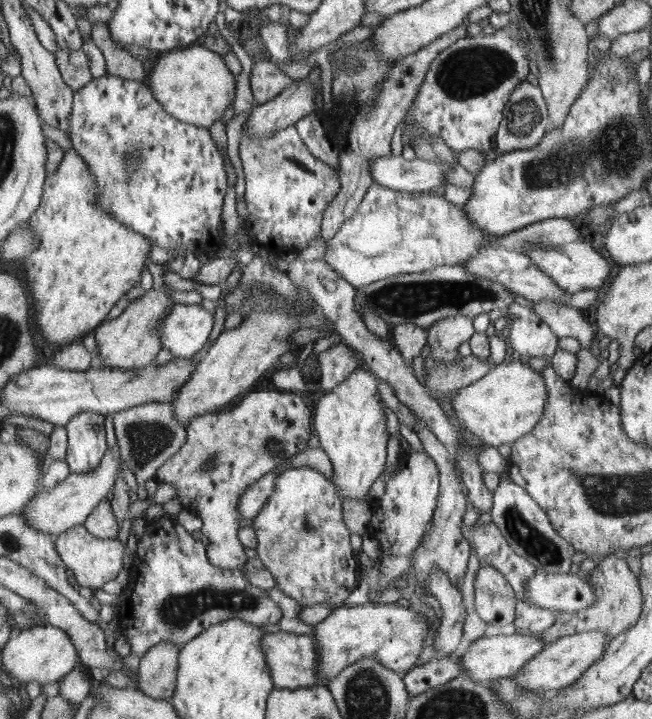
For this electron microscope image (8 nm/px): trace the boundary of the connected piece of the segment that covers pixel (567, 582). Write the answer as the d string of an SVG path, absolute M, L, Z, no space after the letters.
M537 570L536 576L528 581L522 600L554 612L576 612L596 602L594 590L583 573L552 574Z

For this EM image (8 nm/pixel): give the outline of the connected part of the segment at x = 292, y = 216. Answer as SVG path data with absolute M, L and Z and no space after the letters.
M288 126L285 130L265 138L253 138L249 134L244 134L239 149L240 160L244 167L242 172L246 176L244 201L248 209L248 218L245 226L249 237L271 255L280 257L306 249L312 239L321 237L321 226L325 220L326 209L341 189L339 172L309 152L308 147L297 134L295 126Z

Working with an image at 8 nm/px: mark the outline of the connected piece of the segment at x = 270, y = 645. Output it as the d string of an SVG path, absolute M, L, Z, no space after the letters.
M279 631L261 638L265 662L269 664L275 688L299 689L319 684L320 647L314 634L293 634Z

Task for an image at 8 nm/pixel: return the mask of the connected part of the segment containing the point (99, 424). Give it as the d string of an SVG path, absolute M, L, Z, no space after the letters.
M84 411L65 424L68 437L64 460L72 474L86 474L101 465L106 452L104 418L97 411Z

